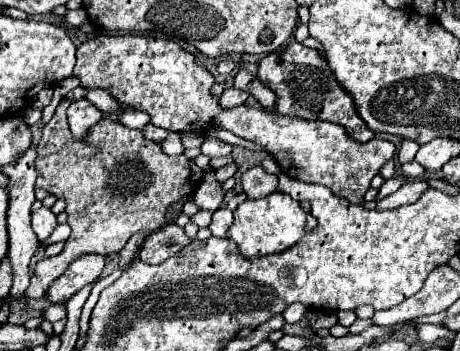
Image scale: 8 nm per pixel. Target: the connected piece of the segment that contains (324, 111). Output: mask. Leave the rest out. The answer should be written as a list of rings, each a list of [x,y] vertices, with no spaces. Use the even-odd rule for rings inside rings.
[[[290,42],[284,50],[268,54],[258,64],[258,78],[274,90],[278,96],[276,112],[284,116],[298,116],[306,120],[326,120],[342,126],[350,138],[356,142],[368,142],[374,138],[374,132],[368,130],[362,118],[358,118],[354,100],[346,90],[340,88],[334,74],[328,68],[328,62],[324,56],[318,54],[318,50],[306,48],[298,42]]]

